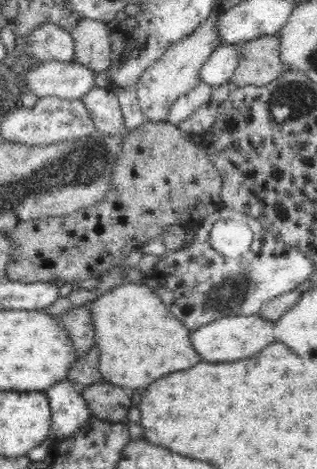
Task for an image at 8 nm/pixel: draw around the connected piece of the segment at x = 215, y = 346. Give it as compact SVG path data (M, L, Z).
M259 313L247 316L223 317L190 334L190 341L197 355L208 363L224 363L224 361L238 361L244 357L254 357L266 345L274 343L274 325L268 323Z

